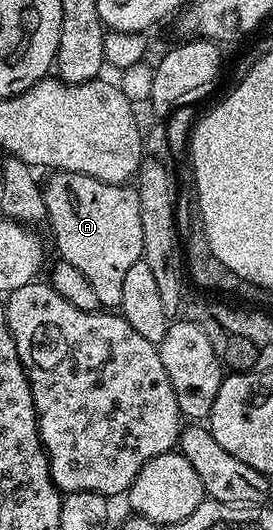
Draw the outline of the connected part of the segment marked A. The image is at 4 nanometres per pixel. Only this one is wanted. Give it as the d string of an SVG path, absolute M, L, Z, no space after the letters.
M56 171L50 177L52 179L43 187L43 200L47 206L46 222L51 223L51 231L55 234L58 258L75 266L84 277L89 277L89 285L93 285L97 292L100 308L118 309L121 305L121 289L125 285L125 273L129 273L129 268L143 257L138 190L127 183L102 183L72 171Z

